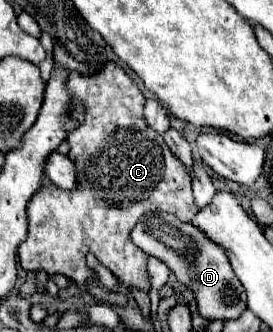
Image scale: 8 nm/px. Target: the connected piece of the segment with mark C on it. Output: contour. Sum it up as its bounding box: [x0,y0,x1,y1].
[18,62,198,290]

